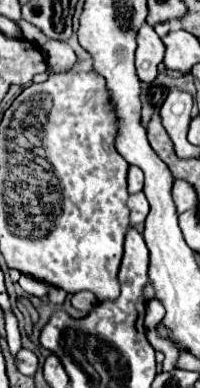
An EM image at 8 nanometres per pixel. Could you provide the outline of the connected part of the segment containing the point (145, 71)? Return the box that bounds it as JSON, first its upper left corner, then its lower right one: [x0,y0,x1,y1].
[135,23,165,83]

